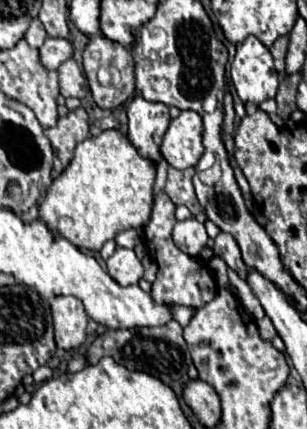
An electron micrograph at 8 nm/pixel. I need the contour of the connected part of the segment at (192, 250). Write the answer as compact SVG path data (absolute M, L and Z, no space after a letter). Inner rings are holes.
M195 217L185 219L185 221L177 221L173 227L175 245L191 257L199 255L199 251L207 245L207 239L209 237L207 237L205 225L201 225Z

